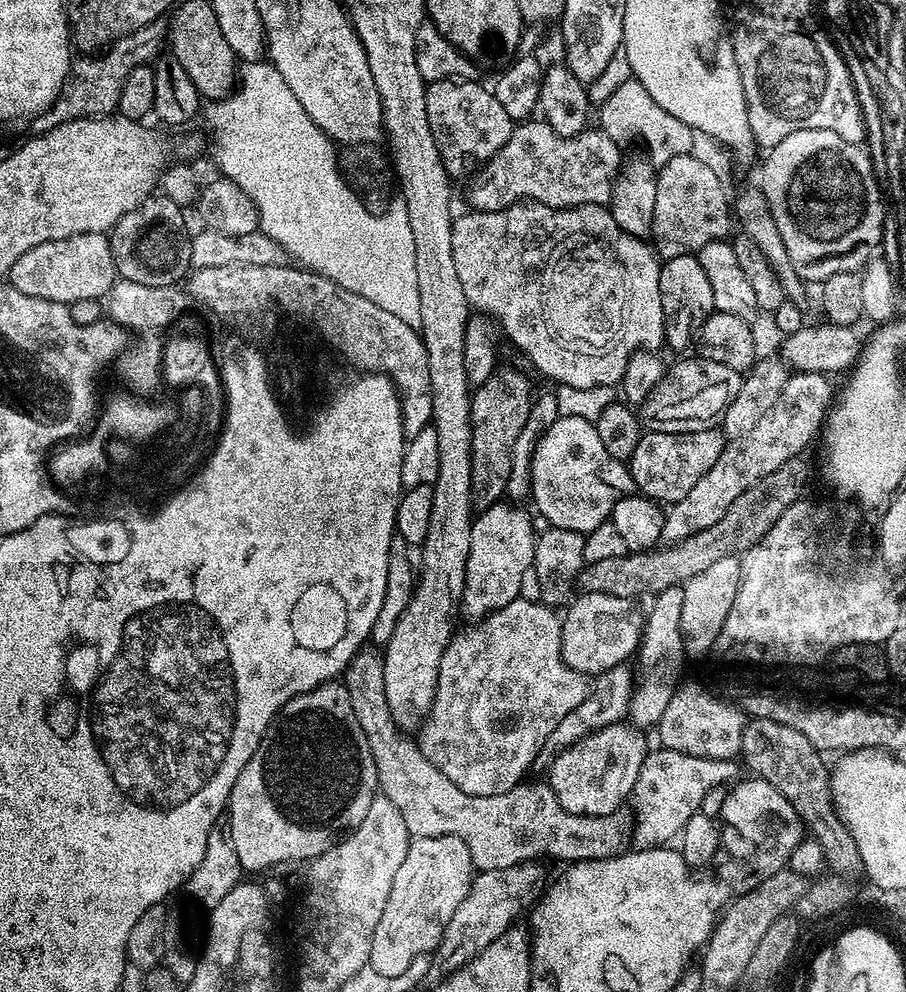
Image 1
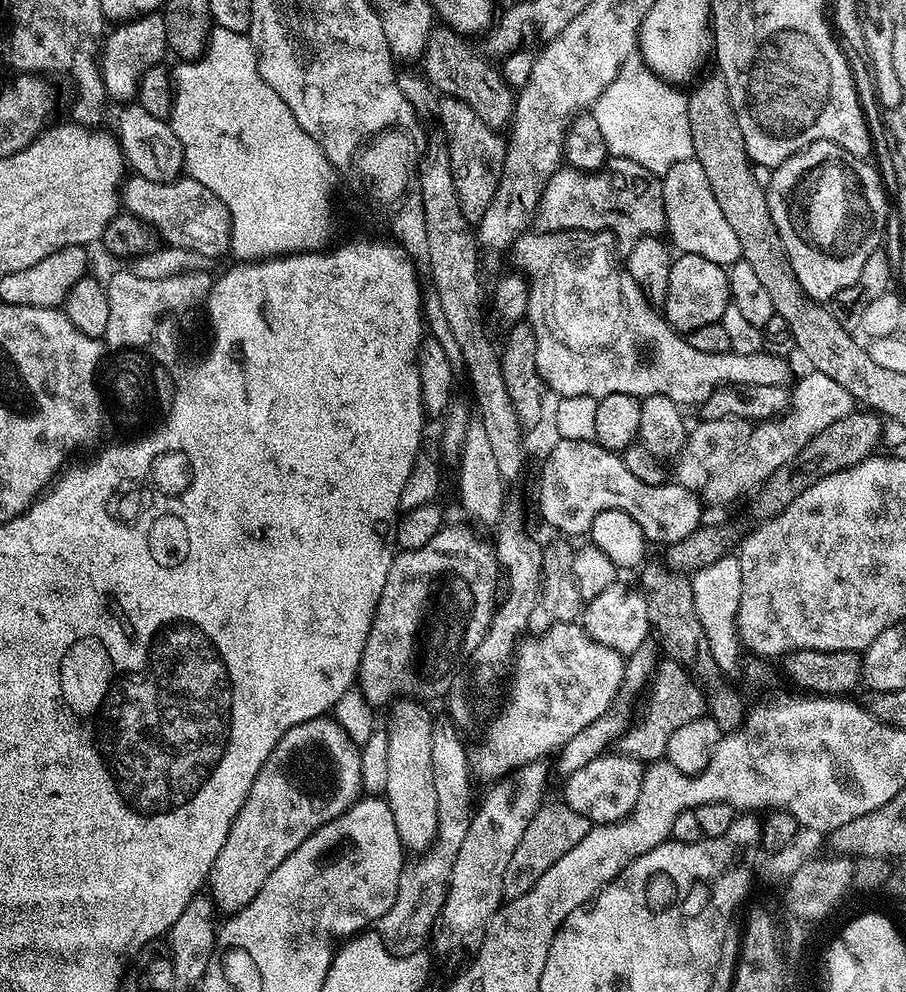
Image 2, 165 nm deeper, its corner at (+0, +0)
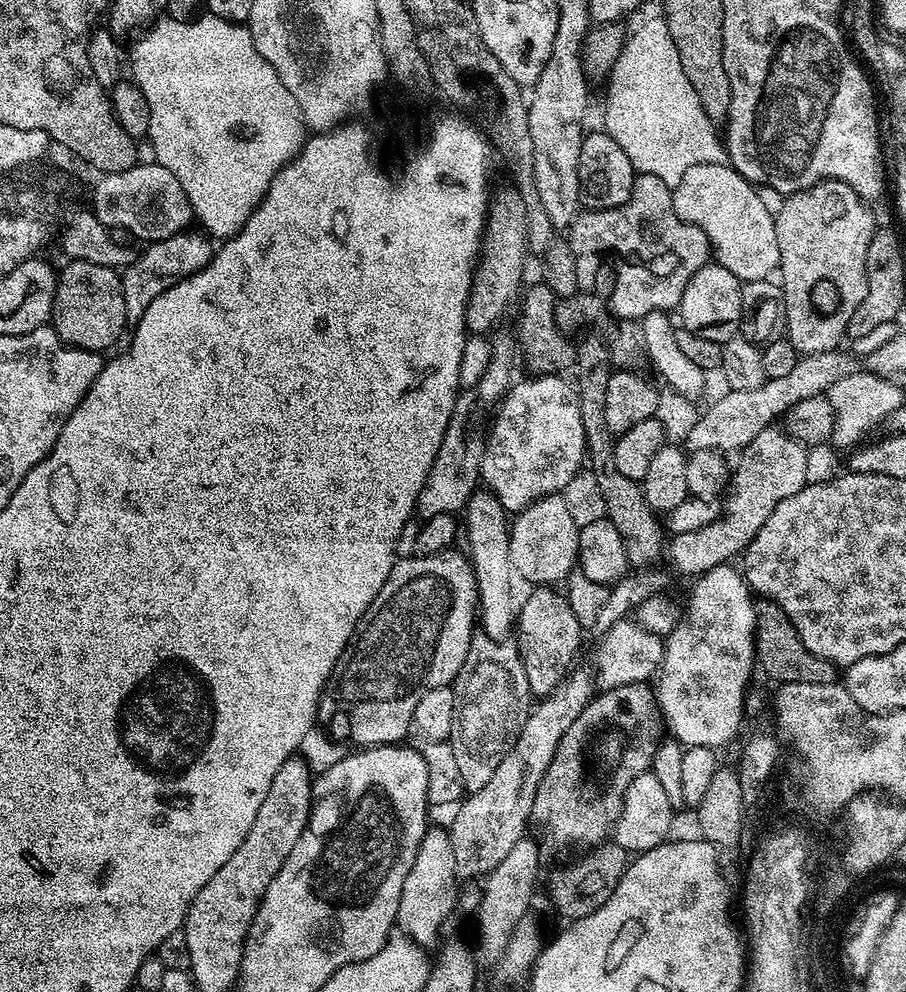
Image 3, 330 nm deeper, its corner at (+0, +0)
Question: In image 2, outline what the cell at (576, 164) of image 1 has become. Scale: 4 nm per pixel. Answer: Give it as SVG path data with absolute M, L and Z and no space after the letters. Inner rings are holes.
M619 158L613 159L610 166L598 172L580 172L577 168L561 166L556 169L556 173L554 173L548 180L548 183L545 184L540 194L540 203L538 205L538 211L535 213L534 220L535 223L540 223L537 225L539 225L541 229L549 232L563 232L565 230L575 230L577 232L610 232L621 245L631 246L643 236L659 237L661 233L667 229L668 223L666 222L666 212L664 210L664 182L661 177L655 176L650 170L646 170L646 166L638 166L638 162L630 162L629 160L621 160Z

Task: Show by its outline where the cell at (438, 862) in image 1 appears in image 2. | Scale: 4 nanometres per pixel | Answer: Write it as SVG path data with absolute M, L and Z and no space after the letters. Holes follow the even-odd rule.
M437 715L432 721L430 758L434 770L434 786L438 788L438 830L436 831L436 840L427 855L421 859L425 859L421 864L409 863L404 871L400 873L400 885L398 886L398 894L394 898L394 906L390 906L388 913L378 921L378 931L387 940L388 947L402 956L421 951L429 943L432 927L439 920L440 911L446 902L448 879L452 873L454 858L458 858L458 850L466 838L466 830L472 821L474 800L472 804L472 792L468 787L471 786L472 780L474 781L474 772L470 767L470 752L464 749L464 744L460 741L460 736L456 731L458 731L457 725L447 715Z

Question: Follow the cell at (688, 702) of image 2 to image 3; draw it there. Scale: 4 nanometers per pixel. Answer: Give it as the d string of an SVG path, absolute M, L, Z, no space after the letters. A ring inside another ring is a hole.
M647 683L627 684L622 687L607 688L597 693L592 700L586 705L583 712L574 720L572 726L558 742L557 752L550 762L549 769L546 770L545 776L541 780L541 784L537 788L534 796L531 819L540 823L540 828L553 840L556 844L588 844L586 846L597 846L604 843L613 835L616 820L620 816L620 811L624 805L624 795L630 786L630 782L634 782L634 778L638 774L649 771L652 767L652 759L655 758L655 752L658 745L658 739L661 737L660 728L662 729L662 720L658 715L658 696L655 691L648 689Z

